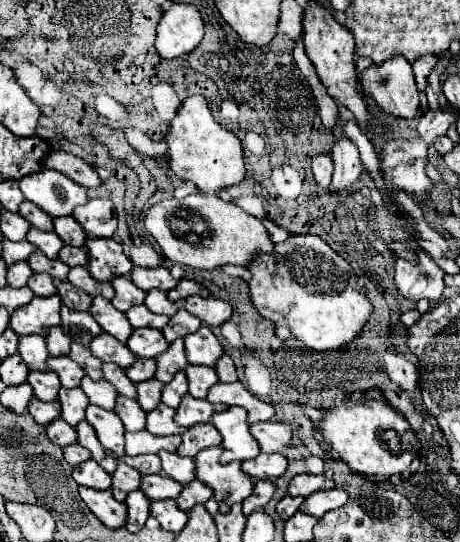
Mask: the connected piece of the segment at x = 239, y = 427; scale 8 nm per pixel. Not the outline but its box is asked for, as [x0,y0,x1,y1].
[210,407,260,464]

